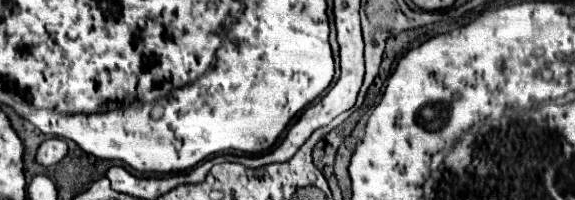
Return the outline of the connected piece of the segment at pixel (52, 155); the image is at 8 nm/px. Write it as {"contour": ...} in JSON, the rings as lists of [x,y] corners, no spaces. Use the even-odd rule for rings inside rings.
{"contour":[[[49,138],[45,140],[41,146],[39,146],[39,152],[37,152],[37,162],[43,164],[43,166],[51,166],[51,164],[57,164],[61,162],[69,152],[69,146],[65,140],[61,138]]]}

